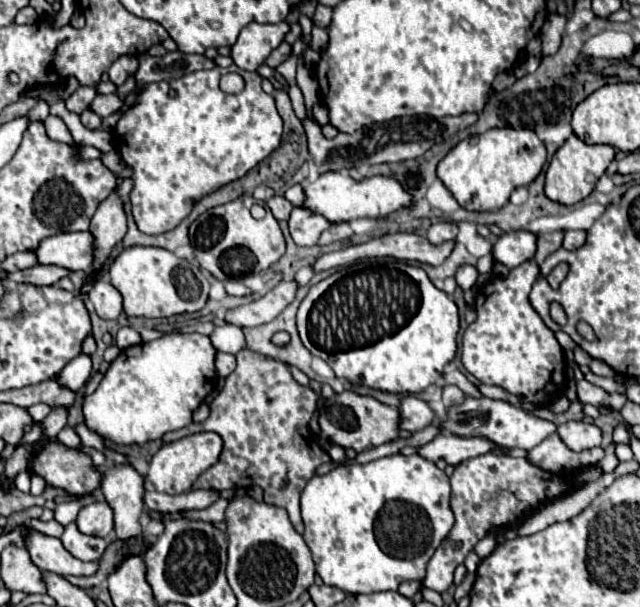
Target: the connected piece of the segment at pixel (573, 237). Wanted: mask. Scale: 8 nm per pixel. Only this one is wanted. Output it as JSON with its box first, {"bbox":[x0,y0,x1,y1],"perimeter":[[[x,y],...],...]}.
{"bbox":[562,231,586,249],"perimeter":[[[564,231],[564,239],[562,239],[562,247],[564,249],[578,249],[582,247],[586,241],[586,231]]]}

